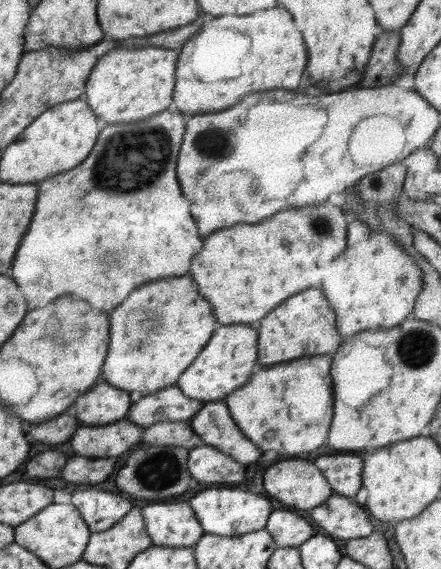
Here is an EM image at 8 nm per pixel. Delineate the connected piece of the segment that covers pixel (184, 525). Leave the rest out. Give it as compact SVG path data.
M188 499L142 508L155 546L194 548L206 534Z

